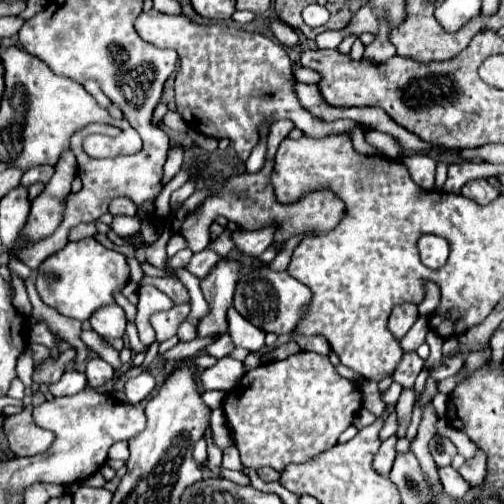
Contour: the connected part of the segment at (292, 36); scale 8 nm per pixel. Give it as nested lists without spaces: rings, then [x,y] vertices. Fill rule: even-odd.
[[[270,22],[270,28],[272,28],[274,36],[280,40],[282,46],[294,48],[298,44],[298,32],[294,28],[290,28],[288,24],[284,24],[284,22]]]

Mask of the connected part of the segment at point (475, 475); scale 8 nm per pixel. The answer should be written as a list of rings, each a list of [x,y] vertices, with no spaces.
[[[476,450],[476,454],[470,460],[466,460],[458,472],[462,474],[462,478],[468,484],[472,484],[472,486],[480,484],[486,476],[486,454],[482,450]]]

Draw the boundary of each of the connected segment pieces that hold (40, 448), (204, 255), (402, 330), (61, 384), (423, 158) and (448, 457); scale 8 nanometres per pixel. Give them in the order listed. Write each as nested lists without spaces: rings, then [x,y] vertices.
[[[29,405],[14,416],[4,416],[4,436],[8,440],[10,450],[16,456],[36,456],[42,454],[50,448],[50,444],[54,442],[54,436],[50,434],[50,430],[44,430],[40,426],[34,424],[32,420],[33,406]]]
[[[204,248],[202,252],[196,252],[192,256],[192,260],[188,262],[186,270],[190,270],[198,278],[204,278],[204,274],[208,274],[208,270],[212,270],[212,266],[216,266],[216,262],[220,262],[222,258],[218,252]]]
[[[398,304],[398,306],[392,310],[392,314],[390,314],[388,330],[390,330],[396,338],[402,338],[416,320],[418,320],[416,304]]]
[[[68,370],[62,374],[62,378],[50,386],[50,392],[54,396],[72,396],[80,392],[86,386],[86,376],[78,370]]]
[[[412,153],[403,158],[397,158],[409,170],[411,178],[420,188],[434,190],[434,170],[436,162],[426,154]]]
[[[434,436],[432,442],[428,444],[428,448],[430,448],[430,454],[432,454],[436,466],[448,466],[452,462],[452,458],[456,456],[456,446],[444,436]]]

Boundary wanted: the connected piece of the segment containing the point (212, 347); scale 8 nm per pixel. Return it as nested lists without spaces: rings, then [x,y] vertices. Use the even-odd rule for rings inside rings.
[[[224,334],[224,338],[218,338],[218,340],[208,345],[206,350],[211,356],[216,356],[216,358],[224,358],[224,356],[228,356],[228,354],[234,350],[234,344],[232,344],[230,336],[228,336],[228,334]]]

